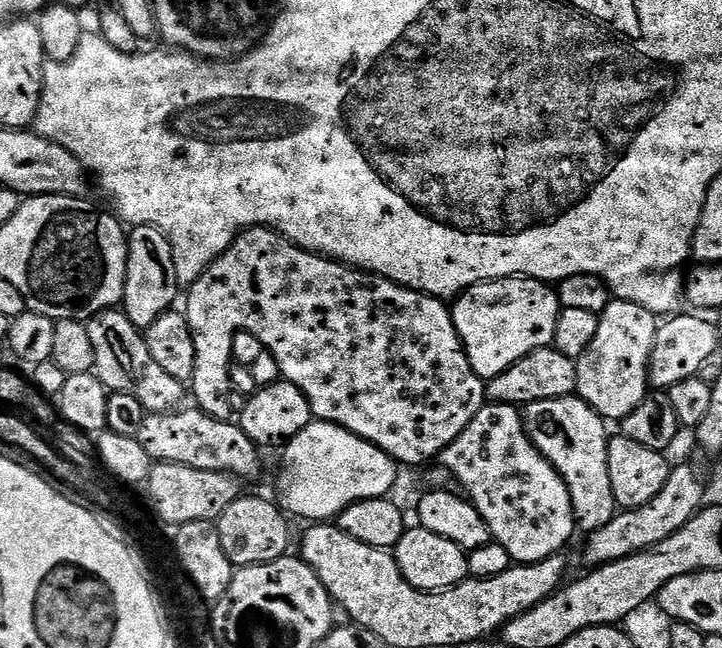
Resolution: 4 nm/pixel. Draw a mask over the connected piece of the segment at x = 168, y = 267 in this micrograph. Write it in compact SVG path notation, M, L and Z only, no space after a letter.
M148 224L133 227L127 233L128 265L124 271L124 298L122 310L130 318L135 328L146 330L162 313L169 311L176 300L176 267L174 254L170 250L170 242Z

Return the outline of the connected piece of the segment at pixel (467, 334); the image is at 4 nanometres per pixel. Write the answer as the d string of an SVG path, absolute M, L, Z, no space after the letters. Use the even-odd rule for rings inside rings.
M531 278L486 280L464 289L451 305L452 321L464 344L470 366L485 382L514 366L514 362L526 358L526 354L549 347L560 309L555 287Z

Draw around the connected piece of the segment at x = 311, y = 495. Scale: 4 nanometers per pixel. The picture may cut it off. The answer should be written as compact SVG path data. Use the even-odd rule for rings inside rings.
M314 420L294 439L283 447L284 454L276 482L276 502L281 511L304 518L306 522L328 522L339 517L340 512L356 501L381 499L387 497L396 480L398 463L385 454L376 444L354 435L331 421Z

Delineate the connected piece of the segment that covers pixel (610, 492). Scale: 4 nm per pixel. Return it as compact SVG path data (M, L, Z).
M579 395L550 398L546 402L534 402L522 412L524 428L532 445L548 461L566 482L570 490L570 502L574 506L576 526L581 533L591 534L602 530L606 522L616 517L618 511L614 489L610 487L607 432L603 416L594 411Z

